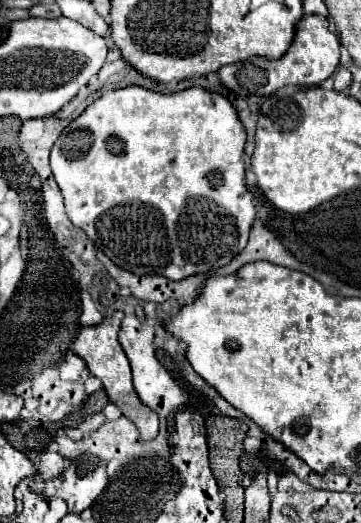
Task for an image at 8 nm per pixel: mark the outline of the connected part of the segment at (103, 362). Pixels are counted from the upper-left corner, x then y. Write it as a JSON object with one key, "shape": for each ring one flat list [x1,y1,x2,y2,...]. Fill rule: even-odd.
{"shape":[[122,313,116,317,108,317,98,325,92,327,82,327,78,333,78,339,72,345,72,353,76,353,78,357,82,357,88,365,88,371,92,375,96,375,110,401,122,411,124,417,128,417,140,431,142,439,154,439,158,435,158,415,154,415,154,411,150,411,148,407,142,407,142,401,138,399,134,387,132,387,132,373,130,373,130,363,126,359,126,353,122,351,122,345,118,343,118,331,120,331,120,321,122,321]]}

